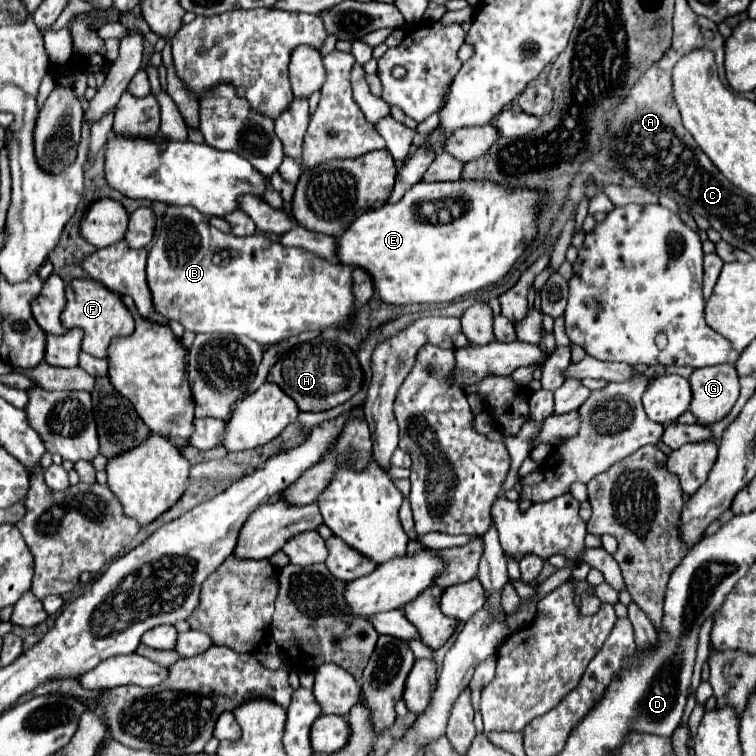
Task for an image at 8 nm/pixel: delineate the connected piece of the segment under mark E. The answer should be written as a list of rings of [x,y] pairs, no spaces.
[[[455,180],[455,182],[417,182],[417,186],[413,186],[411,190],[407,190],[407,194],[403,196],[403,200],[395,202],[395,204],[385,204],[377,210],[369,210],[365,214],[361,214],[339,238],[337,238],[337,258],[339,264],[347,264],[347,266],[357,266],[361,270],[365,270],[371,280],[373,280],[373,288],[375,294],[387,302],[387,304],[417,304],[417,302],[453,302],[469,292],[477,292],[485,286],[491,286],[495,282],[499,282],[499,278],[503,278],[509,268],[517,262],[517,258],[523,254],[525,244],[529,244],[535,236],[535,220],[537,220],[537,212],[539,212],[539,204],[541,204],[541,196],[533,190],[527,188],[507,188],[507,186],[499,186],[495,182],[467,182],[467,180]]]

